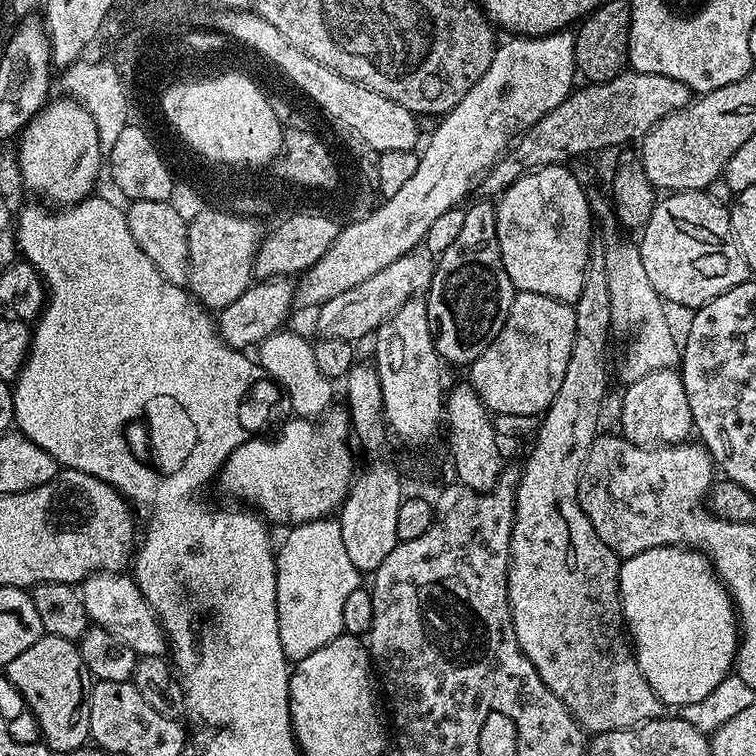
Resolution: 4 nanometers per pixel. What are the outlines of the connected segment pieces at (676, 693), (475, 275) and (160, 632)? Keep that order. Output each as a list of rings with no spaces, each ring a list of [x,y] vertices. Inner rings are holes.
[[[655,548],[646,550],[637,556],[627,557],[620,566],[620,605],[624,607],[624,627],[634,649],[638,670],[642,670],[642,678],[646,678],[646,682],[650,682],[650,690],[654,690],[654,694],[658,694],[661,705],[683,706],[699,702],[710,694],[720,682],[728,678],[733,671],[736,663],[736,649],[739,648],[742,639],[738,627],[738,613],[732,602],[731,594],[724,587],[720,577],[716,575],[712,561],[704,553],[693,552],[691,548]]]
[[[481,199],[481,204],[467,205],[464,208],[466,219],[454,246],[446,250],[435,261],[435,272],[432,284],[429,285],[426,299],[428,302],[428,321],[430,334],[441,361],[452,364],[470,366],[500,336],[502,326],[510,314],[510,306],[514,302],[517,290],[510,282],[510,274],[506,274],[506,266],[502,266],[502,254],[498,246],[498,222],[496,221],[496,204],[491,199]]]
[[[93,572],[79,585],[78,591],[86,608],[89,621],[95,627],[114,634],[130,650],[141,656],[164,656],[166,637],[160,620],[146,602],[142,590],[131,575],[119,572]]]

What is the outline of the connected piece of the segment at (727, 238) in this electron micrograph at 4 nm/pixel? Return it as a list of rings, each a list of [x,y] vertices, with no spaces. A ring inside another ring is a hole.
[[[707,191],[673,192],[657,199],[639,236],[638,247],[647,277],[669,305],[681,304],[687,310],[695,310],[749,279],[749,266],[732,235],[729,209],[714,202]]]

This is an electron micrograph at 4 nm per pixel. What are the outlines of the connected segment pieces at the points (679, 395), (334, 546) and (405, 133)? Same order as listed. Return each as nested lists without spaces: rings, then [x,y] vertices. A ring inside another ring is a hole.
[[[675,367],[668,369],[654,369],[644,378],[624,388],[624,397],[620,400],[620,428],[624,439],[634,442],[643,448],[653,446],[667,446],[669,444],[683,444],[693,435],[690,402],[686,402],[686,386],[682,386],[682,378]]]
[[[336,518],[311,520],[287,529],[288,537],[284,545],[279,545],[276,557],[276,597],[278,598],[278,632],[282,638],[282,650],[289,661],[295,662],[314,654],[328,640],[344,632],[342,624],[342,606],[355,588],[361,587],[362,574],[350,562],[346,554],[346,545],[342,542],[340,521]]]
[[[222,8],[213,11],[210,16],[210,24],[216,27],[225,37],[233,34],[243,37],[248,44],[255,48],[263,49],[264,53],[276,60],[277,64],[296,77],[300,85],[307,88],[320,104],[328,108],[328,111],[339,116],[351,129],[359,129],[361,136],[367,141],[372,141],[381,152],[390,150],[413,150],[421,143],[420,128],[416,125],[417,113],[406,110],[406,106],[398,106],[398,102],[390,102],[382,94],[362,86],[358,82],[350,82],[350,78],[342,78],[334,70],[326,66],[321,67],[312,63],[307,56],[301,55],[296,49],[285,43],[282,32],[278,31],[266,18],[259,16],[255,10],[237,10],[235,8]]]

